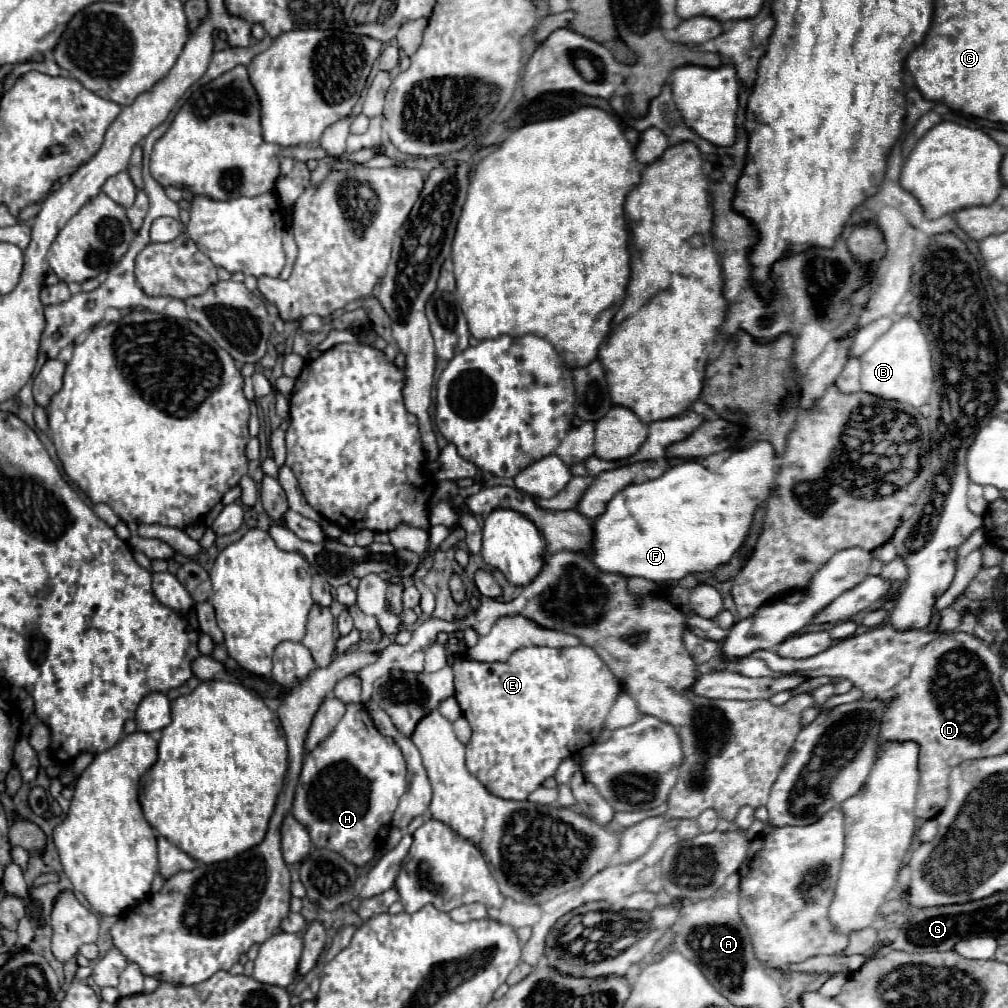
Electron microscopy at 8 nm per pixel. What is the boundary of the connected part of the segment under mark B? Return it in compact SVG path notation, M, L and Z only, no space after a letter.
M903 316L861 356L861 390L919 408L921 404L929 402L931 388L933 388L931 346L925 334L921 332L917 320L913 320L911 316Z

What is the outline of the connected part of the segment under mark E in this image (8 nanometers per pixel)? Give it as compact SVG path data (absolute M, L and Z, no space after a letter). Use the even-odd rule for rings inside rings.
M531 646L531 648L519 648L511 654L511 658L507 662L469 662L465 658L461 658L455 666L453 666L453 672L455 672L455 700L459 702L461 710L463 710L463 716L467 718L467 722L471 724L473 728L473 736L471 740L467 742L467 770L493 794L493 796L499 796L499 798L505 798L505 800L527 800L527 796L543 784L545 778L549 776L555 776L555 770L559 766L561 760L569 758L571 754L579 752L581 748L593 744L603 728L603 722L609 714L609 708L615 704L617 696L623 692L623 686L621 682L613 676L613 672L609 670L609 666L597 656L597 652L593 652L593 648L589 646L575 646L575 648L541 648L541 646Z

